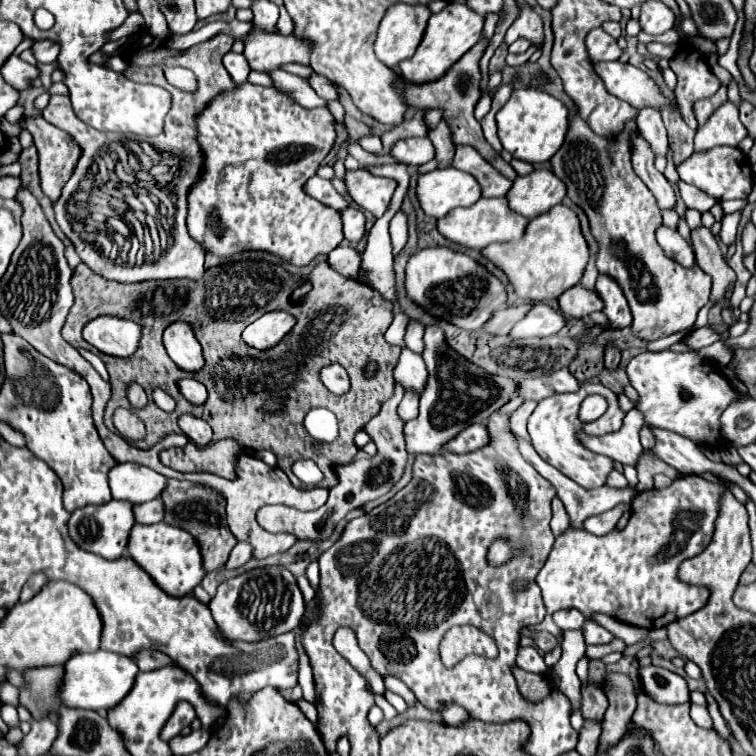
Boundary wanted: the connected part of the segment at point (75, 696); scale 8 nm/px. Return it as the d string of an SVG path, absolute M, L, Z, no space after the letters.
M97 650L93 654L77 654L65 664L65 682L63 690L59 692L59 698L63 704L69 704L71 708L111 710L131 692L137 672L139 668L135 660L121 654L105 650Z

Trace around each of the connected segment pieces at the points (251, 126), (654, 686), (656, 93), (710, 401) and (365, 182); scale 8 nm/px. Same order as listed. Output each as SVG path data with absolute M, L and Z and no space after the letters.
M249 82L237 86L233 92L225 92L221 94L219 98L215 98L199 116L197 116L197 128L199 128L199 144L201 144L201 150L205 154L205 170L203 170L203 176L201 180L191 188L189 192L189 218L187 218L187 224L189 224L189 232L191 236L195 236L195 240L201 240L203 248L207 252L213 252L213 254L219 254L219 256L229 256L229 254L235 254L235 252L243 252L243 250L267 250L267 252L273 252L277 256L281 256L283 260L295 264L295 266L307 266L315 256L319 254L329 254L333 248L337 248L343 240L343 230L341 230L341 216L337 210L321 204L319 200L307 196L303 192L303 184L317 174L317 168L319 164L323 162L323 158L329 154L329 150L333 148L333 142L335 142L335 120L331 116L331 112L327 108L313 108L313 110L307 110L307 108L301 108L297 102L293 102L289 96L285 96L283 92L279 92L277 88L263 88L263 86L253 86Z
M659 666L639 668L643 692L659 704L685 704L689 702L689 688L685 678Z
M597 62L597 74L605 82L609 94L627 100L631 106L645 108L647 104L655 104L655 108L667 106L667 98L663 98L657 84L639 68L621 62Z
M645 350L629 362L627 376L631 386L639 392L637 408L645 414L645 422L687 436L697 444L719 446L723 440L719 416L739 396L719 368L699 358L697 352Z
M347 172L347 192L363 210L369 210L375 218L385 214L395 188L397 182L393 178L379 178L369 172Z

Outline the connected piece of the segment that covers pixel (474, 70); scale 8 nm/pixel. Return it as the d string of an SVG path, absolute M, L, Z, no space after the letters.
M483 38L479 40L479 44L475 44L475 48L471 48L471 52L467 52L467 56L463 56L461 60L457 60L449 72L445 76L441 76L439 80L433 80L433 82L425 82L425 84L411 84L407 82L403 76L397 80L397 88L401 90L403 94L403 100L407 104L407 108L413 108L413 110L429 110L429 108L439 108L443 110L443 120L447 122L449 130L451 130L451 140L455 146L459 144L465 144L465 146L473 146L489 164L493 164L499 172L503 172L509 180L515 180L517 174L515 170L491 148L491 144L485 140L483 132L481 132L481 126L479 122L475 120L473 116L473 108L477 104L477 100L481 98L481 70L479 70L479 60L487 48L489 40Z

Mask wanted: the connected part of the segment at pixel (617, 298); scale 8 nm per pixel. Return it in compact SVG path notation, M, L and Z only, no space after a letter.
M599 274L597 276L597 282L595 282L595 290L599 292L599 296L603 298L605 302L605 314L607 318L611 320L611 324L615 328L619 326L629 326L633 316L631 316L631 310L629 310L629 304L625 300L625 294L621 290L621 286L607 274Z

